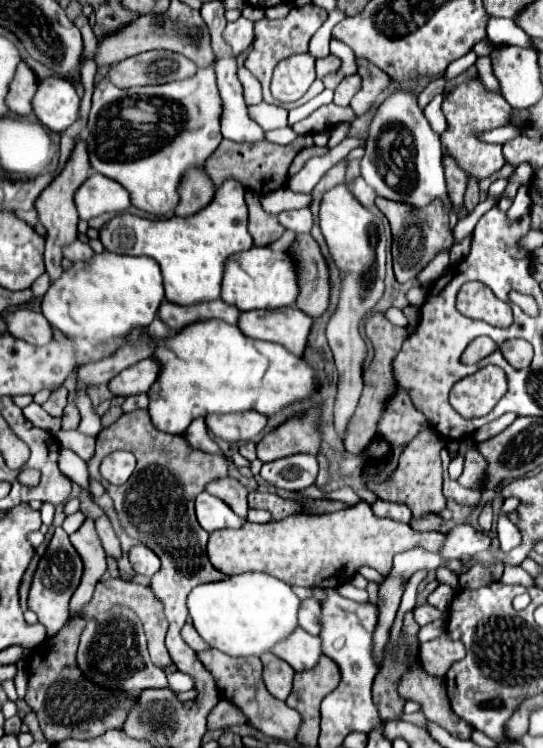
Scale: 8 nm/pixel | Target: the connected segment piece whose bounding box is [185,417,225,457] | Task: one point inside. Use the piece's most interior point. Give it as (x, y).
(196, 434)

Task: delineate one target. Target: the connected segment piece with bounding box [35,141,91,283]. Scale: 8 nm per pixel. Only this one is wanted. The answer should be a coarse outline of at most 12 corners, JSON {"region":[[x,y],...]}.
{"region":[[77,141],[63,173],[35,201],[47,229],[45,267],[61,277],[63,249],[77,241],[75,191],[89,177]]}

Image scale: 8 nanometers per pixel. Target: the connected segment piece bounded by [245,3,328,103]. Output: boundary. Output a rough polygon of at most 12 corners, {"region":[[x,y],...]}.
{"region":[[309,3],[285,19],[255,21],[245,67],[261,81],[263,101],[275,65],[307,53],[328,14]]}

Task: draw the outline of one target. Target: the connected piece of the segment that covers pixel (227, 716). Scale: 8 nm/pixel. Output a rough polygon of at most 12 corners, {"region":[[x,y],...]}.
{"region":[[221,699],[207,717],[207,729],[247,723],[243,711]]}

